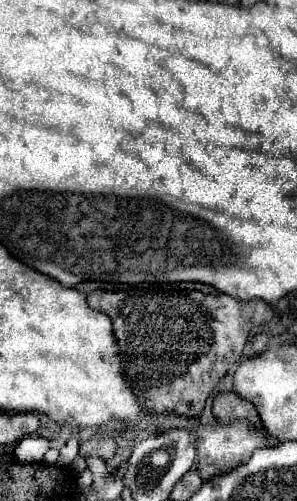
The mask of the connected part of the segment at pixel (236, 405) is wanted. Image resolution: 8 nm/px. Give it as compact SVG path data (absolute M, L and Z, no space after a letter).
M230 391L230 393L218 393L214 397L212 403L212 413L218 421L234 421L234 419L242 419L252 423L254 427L262 427L262 421L256 413L256 407L252 405L252 401L240 397L238 393Z

